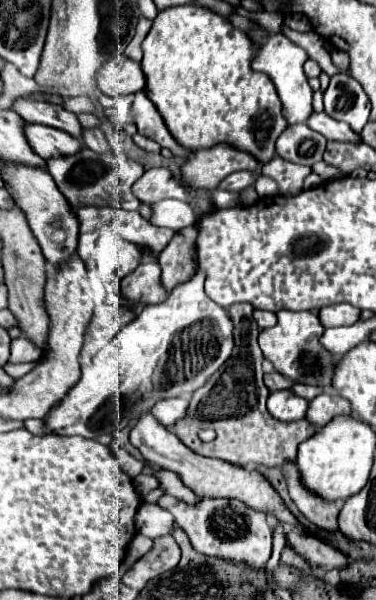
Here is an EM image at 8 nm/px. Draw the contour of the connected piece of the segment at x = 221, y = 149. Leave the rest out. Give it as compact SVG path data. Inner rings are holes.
M218 143L208 149L198 149L194 159L190 157L182 167L182 181L190 185L198 185L202 189L214 189L222 177L234 171L252 171L260 173L261 164L252 157L252 153L244 153L234 145Z

